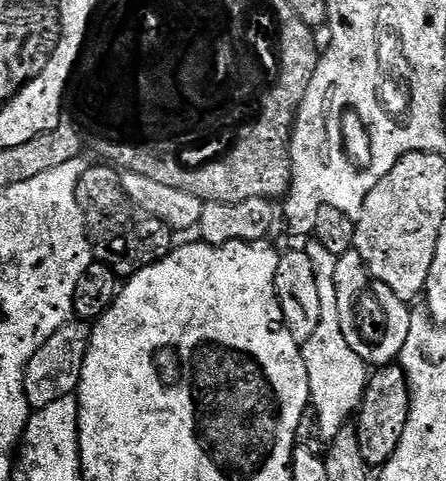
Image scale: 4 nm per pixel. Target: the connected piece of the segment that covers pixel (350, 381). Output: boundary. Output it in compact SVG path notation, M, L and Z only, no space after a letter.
M322 247L313 252L315 273L319 279L321 294L321 318L317 322L317 330L313 330L313 338L302 341L305 370L309 374L309 390L311 391L310 407L315 408L315 416L319 419L319 432L331 442L342 428L348 427L347 420L359 411L359 403L363 400L363 391L367 388L369 366L345 342L345 334L341 334L341 314L337 310L337 282L335 281L336 257Z

